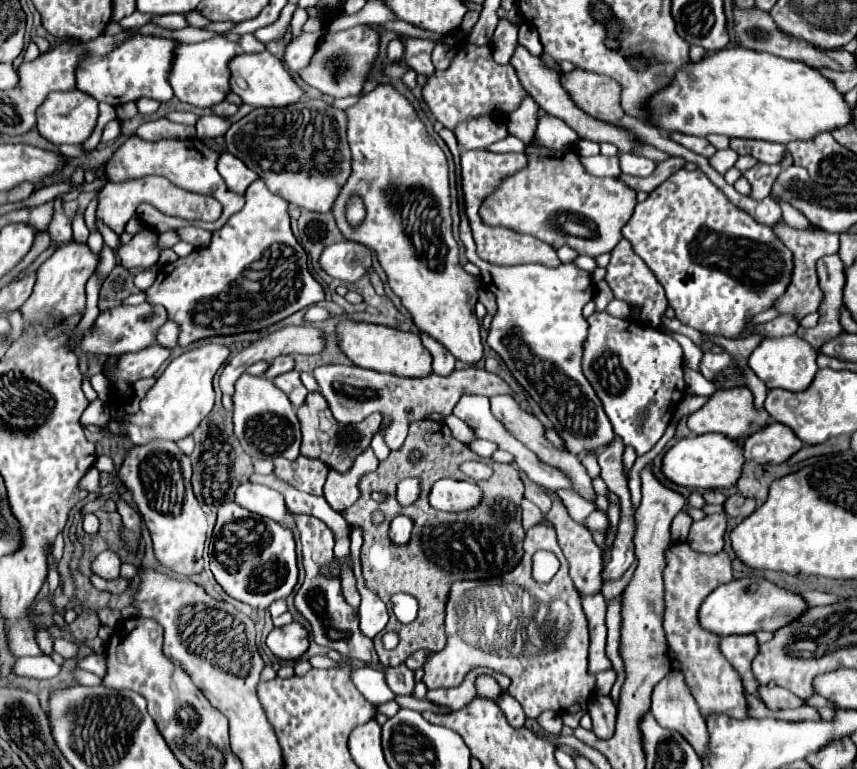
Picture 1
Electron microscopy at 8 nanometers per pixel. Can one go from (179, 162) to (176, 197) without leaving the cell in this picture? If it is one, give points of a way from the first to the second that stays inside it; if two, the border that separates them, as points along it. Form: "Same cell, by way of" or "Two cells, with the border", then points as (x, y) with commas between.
Two cells, with the border (123, 182), (129, 179), (156, 175), (167, 178), (172, 184), (190, 192), (208, 195), (220, 201), (223, 210), (218, 220), (207, 224), (194, 222)

